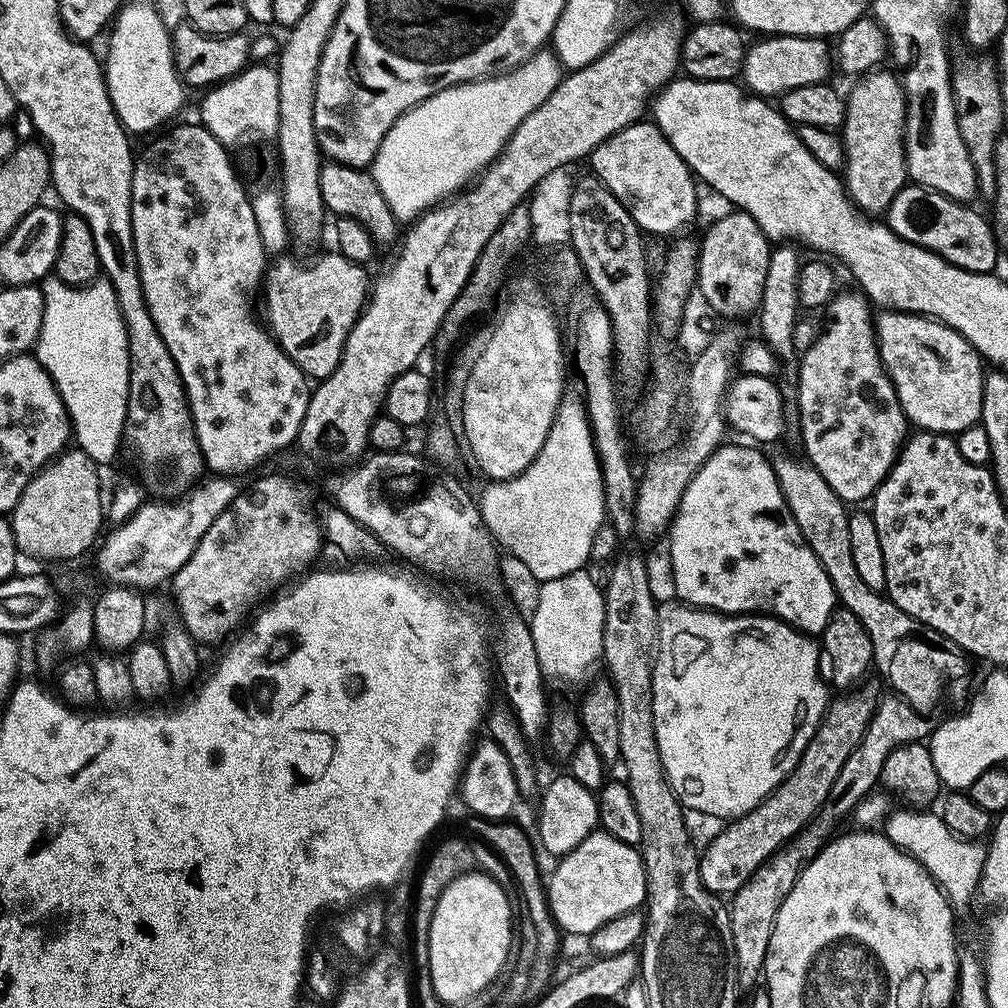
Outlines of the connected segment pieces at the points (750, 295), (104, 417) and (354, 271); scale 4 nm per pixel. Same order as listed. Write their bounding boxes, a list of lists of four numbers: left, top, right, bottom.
[[696,210,772,322],[34,278,128,466],[262,251,370,382]]

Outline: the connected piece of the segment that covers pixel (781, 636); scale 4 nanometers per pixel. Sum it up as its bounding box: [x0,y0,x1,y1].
[652,603,830,822]

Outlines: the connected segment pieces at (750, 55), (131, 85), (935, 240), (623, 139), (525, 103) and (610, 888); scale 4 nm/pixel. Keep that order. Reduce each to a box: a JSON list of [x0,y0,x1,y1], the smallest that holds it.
[[742,35,834,98],[103,3,186,133],[886,186,998,272],[590,123,698,236],[370,50,561,221],[546,830,649,938]]

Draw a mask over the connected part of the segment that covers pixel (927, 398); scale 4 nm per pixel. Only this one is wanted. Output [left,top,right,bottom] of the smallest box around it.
[875,310,986,434]

